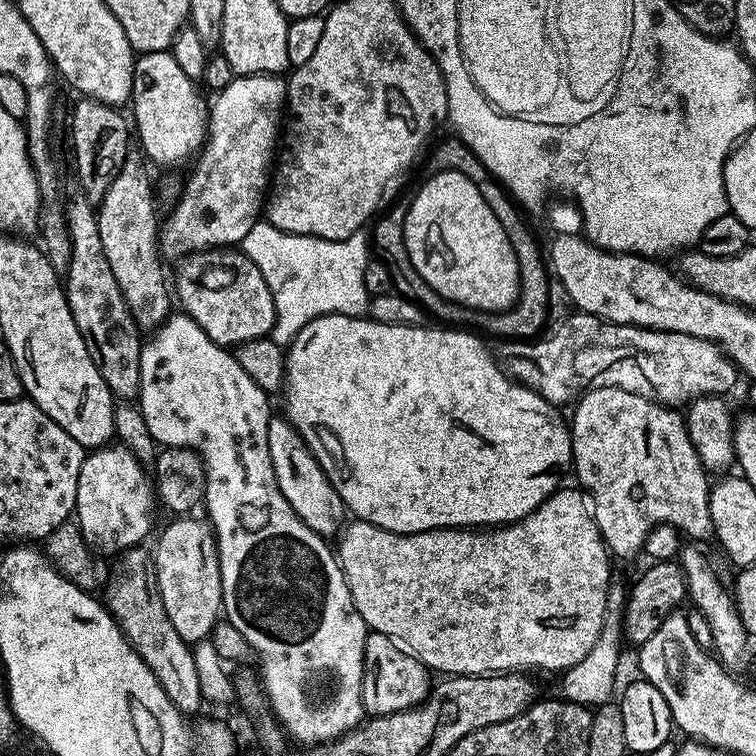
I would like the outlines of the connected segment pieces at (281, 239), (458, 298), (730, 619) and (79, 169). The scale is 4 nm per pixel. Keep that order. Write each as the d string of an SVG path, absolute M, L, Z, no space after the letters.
M261 220L252 226L244 237L240 250L258 266L258 270L261 270L266 284L270 287L271 297L274 298L275 324L269 332L269 338L278 346L286 348L297 336L298 331L316 317L329 316L331 313L361 317L370 303L365 288L365 268L370 259L368 248L370 252L370 238L362 230L355 232L350 238L330 240L310 235L292 235L278 230L267 220Z
M444 171L432 172L428 177L430 177L429 180L417 190L416 197L411 197L408 213L404 219L404 245L414 270L418 270L420 277L431 288L438 290L438 294L442 294L442 298L446 298L454 304L461 304L463 308L471 308L473 312L507 312L520 297L520 263L516 257L515 246L510 242L506 230L502 230L502 222L498 222L494 210L490 210L486 198L482 198L478 186L470 178L466 178L466 175L454 171Z
M688 542L681 547L678 563L686 578L688 586L687 599L692 608L702 610L702 615L706 617L706 623L710 625L710 634L714 634L712 648L714 655L719 660L720 665L730 673L741 674L752 664L752 652L748 649L750 637L746 626L742 626L742 618L738 618L738 610L734 601L733 593L720 581L718 573L712 569L712 564L708 561L708 556L703 552L703 547L695 543Z
M77 99L72 110L72 156L76 159L76 180L80 183L79 191L94 206L110 190L114 178L122 170L122 162L126 162L130 145L130 120L119 108L112 108L97 100Z

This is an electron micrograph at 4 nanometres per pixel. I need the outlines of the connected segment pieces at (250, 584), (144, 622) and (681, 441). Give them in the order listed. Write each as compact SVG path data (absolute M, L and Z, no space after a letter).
M182 310L169 315L168 319L151 333L152 336L143 341L140 346L140 395L138 407L142 418L146 418L146 427L156 439L157 445L164 448L190 448L197 452L204 460L206 470L206 490L202 501L203 511L210 521L213 532L216 533L216 549L220 552L220 573L222 574L222 594L224 595L223 615L246 638L246 642L252 647L255 659L260 659L259 679L262 681L263 693L266 697L267 707L271 715L275 717L281 728L289 737L292 736L300 746L314 744L327 744L330 740L337 740L346 735L353 728L360 727L366 713L362 702L362 678L364 677L364 651L366 650L366 638L369 627L364 623L362 614L354 606L354 598L348 589L348 583L344 577L344 569L340 567L337 553L328 549L329 541L320 536L290 507L290 502L282 498L282 490L278 490L278 482L274 478L274 466L270 462L270 446L266 442L268 433L269 393L259 388L258 383L246 374L242 366L236 360L235 355L225 345L214 342L194 318L190 318Z
M144 546L127 549L123 553L124 568L116 572L116 577L108 584L106 607L116 620L116 625L124 631L124 636L132 643L132 649L146 662L146 666L158 678L162 690L174 706L185 714L196 712L205 703L202 686L198 686L198 669L194 666L192 648L170 626L170 618L162 606L162 598L156 581L156 561L153 553Z
M593 386L575 401L570 415L572 468L580 479L579 487L590 497L600 537L609 553L620 560L632 560L636 555L639 557L642 534L648 533L658 522L674 525L677 532L692 542L713 539L710 476L694 450L694 442L690 442L685 417L681 413L679 416L675 407L665 406L651 395L636 391L640 390L628 386Z

